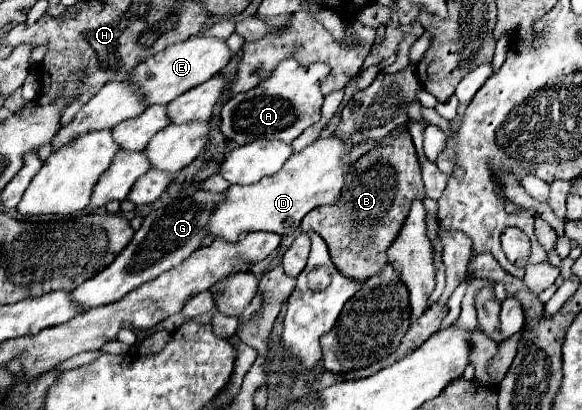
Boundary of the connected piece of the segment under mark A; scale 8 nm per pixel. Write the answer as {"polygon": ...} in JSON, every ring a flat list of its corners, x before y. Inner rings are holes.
{"polygon":[[286,59,272,71,266,81,262,81,248,93,234,95,232,101,224,103,220,131,236,145,246,145,256,139,280,139,284,143,292,143,304,129,320,121,324,103,320,83,328,73,328,65,300,65,296,59]]}

